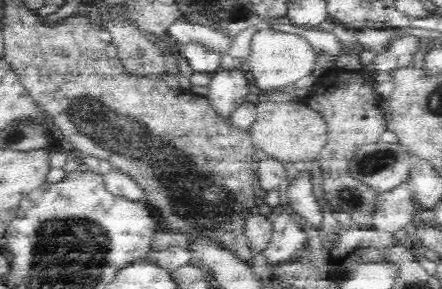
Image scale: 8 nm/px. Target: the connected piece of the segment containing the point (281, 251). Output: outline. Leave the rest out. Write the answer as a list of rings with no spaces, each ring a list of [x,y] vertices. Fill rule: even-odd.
[[[280,205],[272,207],[267,218],[270,220],[272,233],[263,253],[270,269],[294,255],[300,255],[307,239],[302,228]]]

